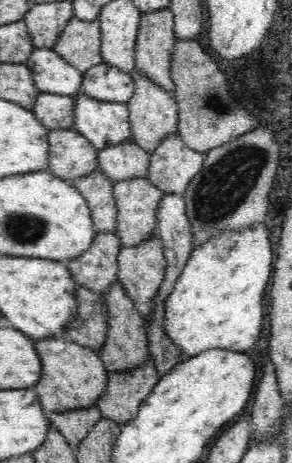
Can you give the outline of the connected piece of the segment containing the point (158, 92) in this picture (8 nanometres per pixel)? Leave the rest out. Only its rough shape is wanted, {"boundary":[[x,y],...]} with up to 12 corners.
{"boundary":[[136,69],[132,137],[152,151],[178,133],[173,94]]}

